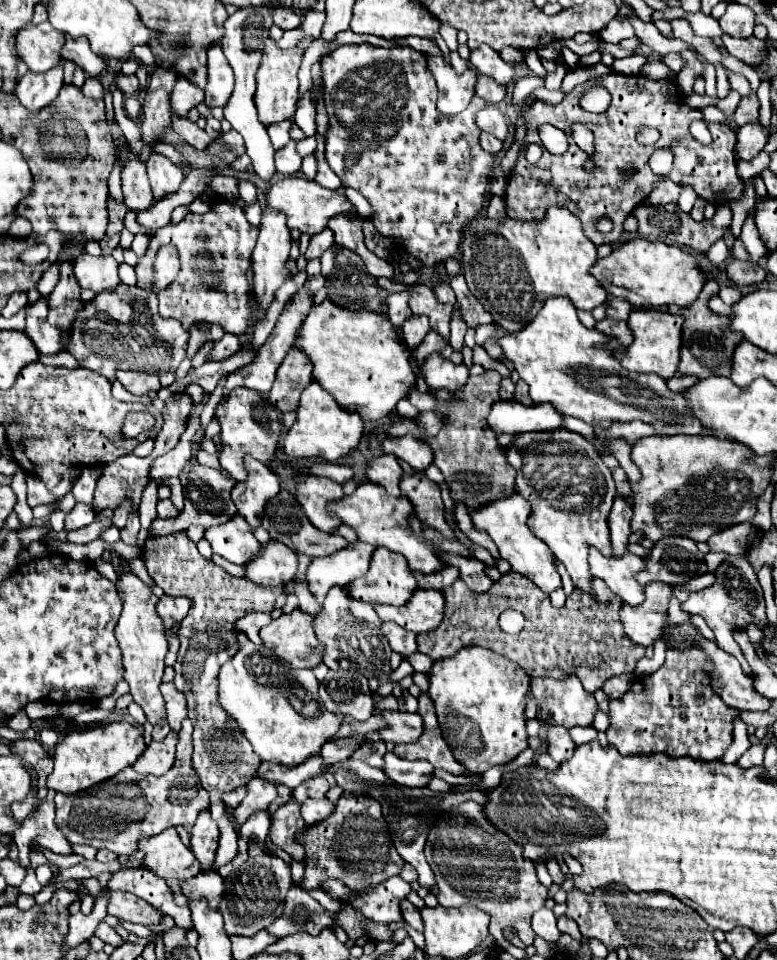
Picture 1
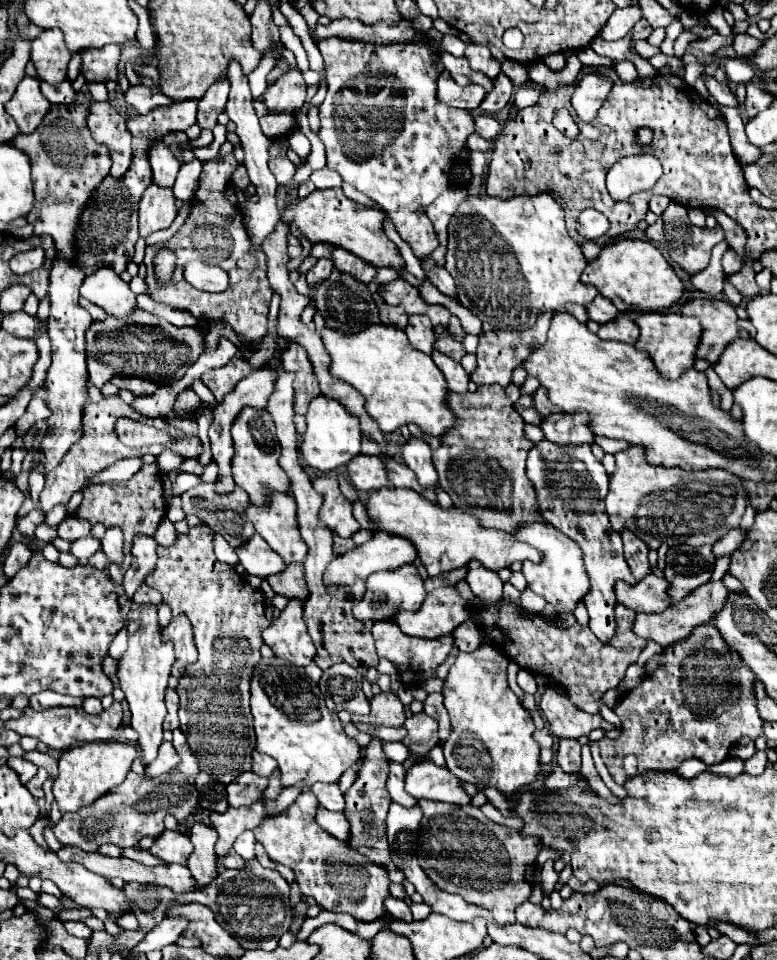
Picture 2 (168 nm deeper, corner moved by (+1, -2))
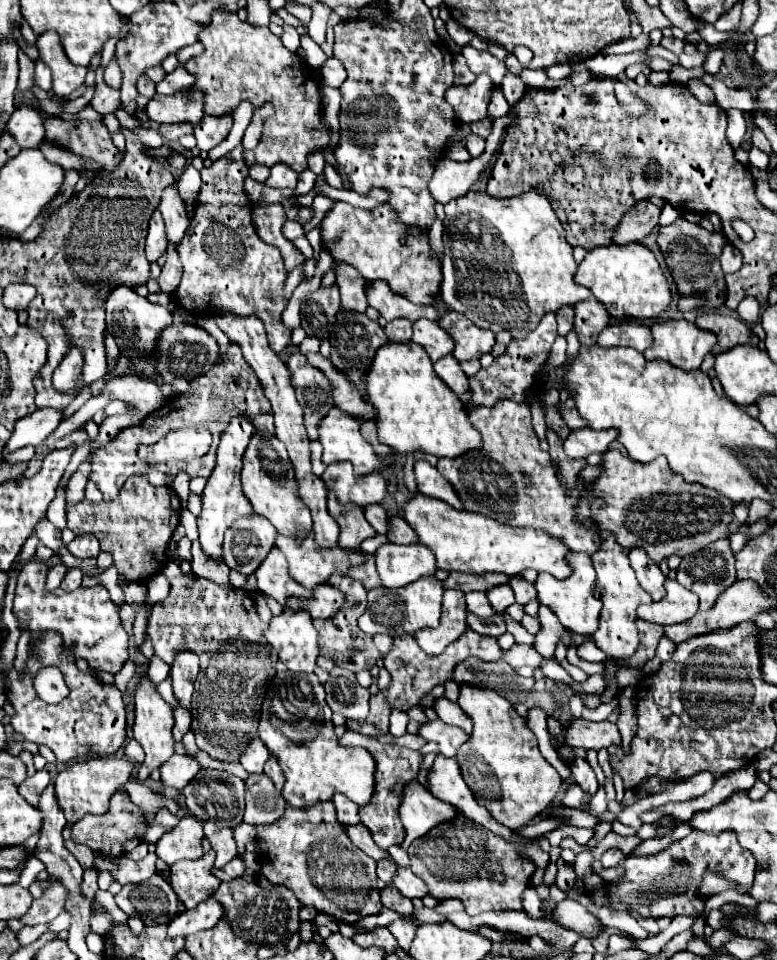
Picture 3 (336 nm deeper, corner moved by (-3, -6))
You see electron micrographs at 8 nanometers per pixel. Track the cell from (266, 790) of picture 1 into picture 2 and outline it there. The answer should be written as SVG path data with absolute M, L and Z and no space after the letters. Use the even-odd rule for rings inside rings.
M262 801L250 807L230 807L226 813L210 813L210 827L214 827L218 833L216 853L226 855L242 831L258 827L258 823L264 819L264 813Z

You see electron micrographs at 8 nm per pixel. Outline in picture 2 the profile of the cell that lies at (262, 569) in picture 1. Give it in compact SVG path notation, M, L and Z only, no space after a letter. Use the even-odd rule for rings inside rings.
M298 563L288 565L280 575L272 575L268 583L278 595L286 595L288 599L304 599L308 595L304 567L300 567Z

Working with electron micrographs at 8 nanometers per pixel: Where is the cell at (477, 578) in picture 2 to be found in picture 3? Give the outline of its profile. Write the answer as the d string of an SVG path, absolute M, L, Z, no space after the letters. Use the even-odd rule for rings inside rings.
M494 585L486 591L486 597L496 613L502 613L508 605L514 603L514 593L508 585Z

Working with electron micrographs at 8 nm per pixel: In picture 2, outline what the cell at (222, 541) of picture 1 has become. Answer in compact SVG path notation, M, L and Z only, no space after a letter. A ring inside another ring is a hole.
M254 535L246 545L238 547L236 553L246 573L256 575L260 579L268 579L270 575L282 573L286 569L282 557L274 555L274 551L270 551L270 545L260 535Z

